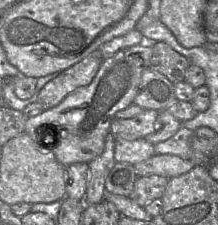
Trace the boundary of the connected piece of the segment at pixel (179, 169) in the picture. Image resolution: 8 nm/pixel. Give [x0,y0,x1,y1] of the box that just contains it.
[133,154,195,179]

